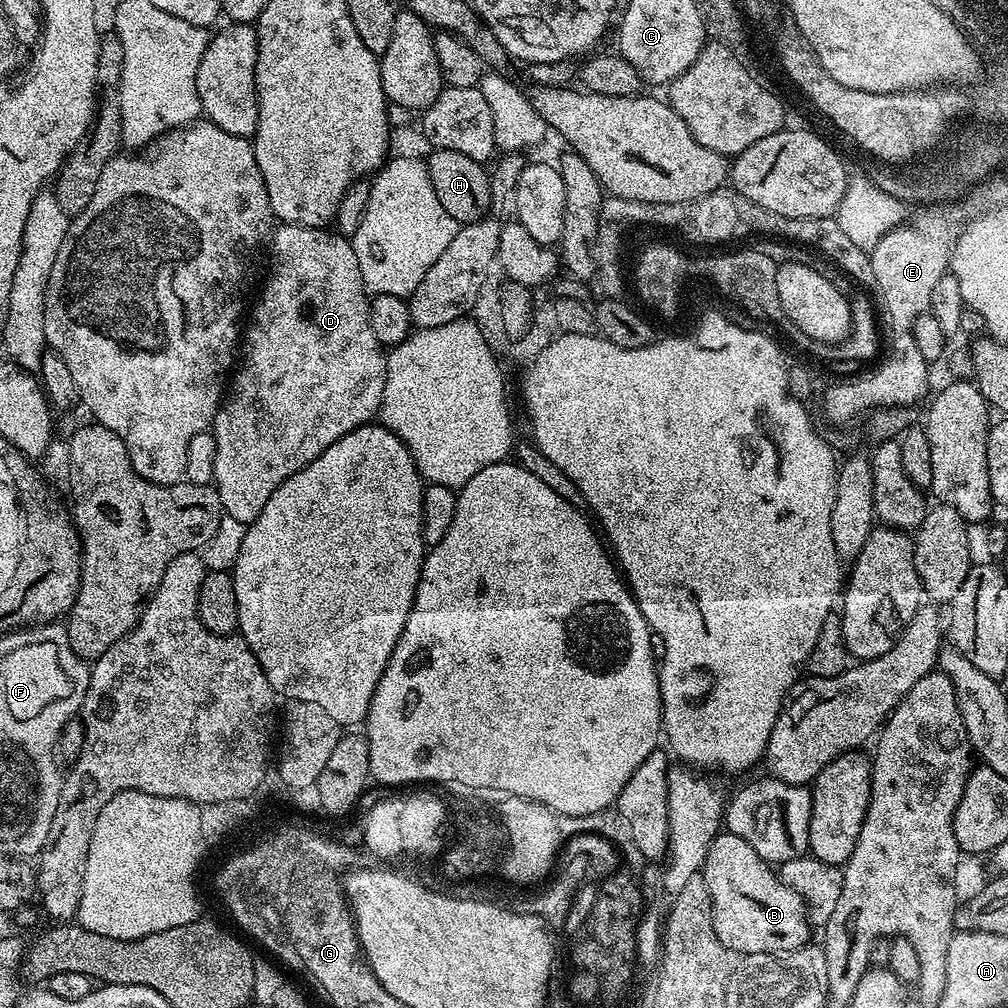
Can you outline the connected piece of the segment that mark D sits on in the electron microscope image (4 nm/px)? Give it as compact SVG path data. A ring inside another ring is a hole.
M281 223L272 233L270 256L271 252L272 269L268 272L268 281L264 284L264 293L261 294L256 309L253 312L251 309L252 325L249 328L247 325L246 328L248 345L245 348L243 345L242 348L244 365L241 366L240 373L238 373L239 368L235 373L236 381L234 381L234 376L230 384L230 391L223 397L210 429L211 435L216 435L216 457L213 460L211 457L210 472L211 475L212 472L216 475L214 487L220 496L221 509L227 516L245 526L253 524L258 518L258 514L262 514L262 506L266 506L270 494L274 494L274 490L278 490L278 486L282 486L282 482L286 482L286 478L298 474L298 470L302 470L310 462L314 462L314 458L318 458L318 454L322 454L330 446L334 446L334 442L338 442L338 438L350 434L363 424L375 421L380 411L382 394L386 390L388 358L385 349L378 342L378 338L374 338L374 330L370 330L370 314L368 313L370 294L364 288L362 270L358 270L358 254L354 254L351 239L341 236L339 232L329 230L327 227L307 228L301 224Z

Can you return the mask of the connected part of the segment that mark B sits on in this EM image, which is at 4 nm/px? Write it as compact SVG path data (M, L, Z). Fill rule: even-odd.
M727 830L717 832L702 871L713 904L713 928L729 953L788 953L809 943L810 923L804 900L783 883L773 865L760 857L750 842Z

